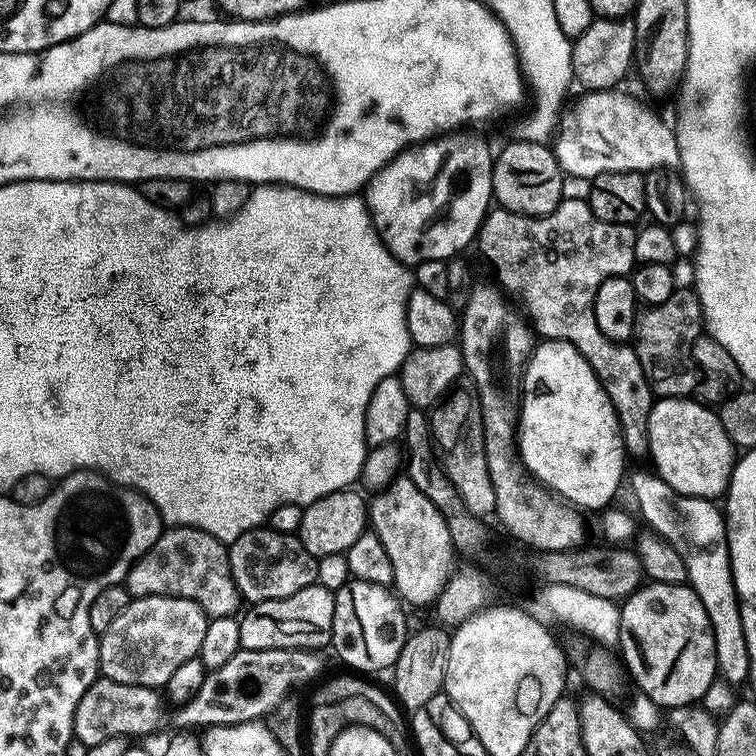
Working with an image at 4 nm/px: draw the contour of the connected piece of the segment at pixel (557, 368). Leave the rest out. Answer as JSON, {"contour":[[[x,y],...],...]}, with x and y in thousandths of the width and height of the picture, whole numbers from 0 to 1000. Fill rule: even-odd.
{"contour":[[[721,448],[713,454],[704,472],[697,472],[690,499],[688,606],[721,646],[763,673],[803,673],[820,646],[828,610],[812,537],[794,501],[758,455]]]}

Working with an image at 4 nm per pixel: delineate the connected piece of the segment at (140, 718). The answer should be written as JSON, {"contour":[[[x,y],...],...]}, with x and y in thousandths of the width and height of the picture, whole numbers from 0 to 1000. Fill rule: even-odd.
{"contour":[[[136,894],[128,896],[104,926],[97,952],[97,975],[116,988],[132,984],[146,975],[168,974],[180,976],[183,971],[198,971],[222,963],[226,946],[208,911],[185,909],[181,905],[151,902]]]}

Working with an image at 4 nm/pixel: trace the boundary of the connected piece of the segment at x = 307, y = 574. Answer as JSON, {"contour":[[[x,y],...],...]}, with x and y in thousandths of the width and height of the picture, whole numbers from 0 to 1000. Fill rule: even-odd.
{"contour":[[[345,696],[325,701],[325,706],[320,706],[315,713],[306,716],[302,725],[303,747],[310,749],[311,755],[319,757],[323,762],[329,762],[333,767],[312,767],[312,779],[319,786],[319,790],[329,800],[340,799],[341,796],[352,796],[362,791],[384,791],[384,786],[394,786],[394,780],[399,780],[405,775],[419,771],[418,761],[421,759],[421,749],[418,747],[419,737],[410,733],[410,728],[405,728],[405,722],[399,722],[396,708],[381,704],[369,704],[361,696]]]}

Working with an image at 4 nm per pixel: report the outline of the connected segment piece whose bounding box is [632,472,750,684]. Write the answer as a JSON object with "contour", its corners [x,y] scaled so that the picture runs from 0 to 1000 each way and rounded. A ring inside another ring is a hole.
{"contour":[[[841,626],[836,632],[836,651],[841,655],[841,667],[852,681],[852,688],[858,700],[869,709],[878,710],[902,733],[910,755],[910,772],[923,786],[929,802],[934,802],[934,817],[939,817],[939,828],[944,839],[944,854],[947,856],[947,882],[951,893],[958,894],[968,905],[979,905],[991,898],[992,865],[987,854],[987,839],[979,816],[979,795],[974,786],[974,776],[968,769],[968,742],[963,739],[963,701],[959,684],[946,671],[940,661],[930,661],[922,656],[896,656],[894,649],[866,626]]]}

